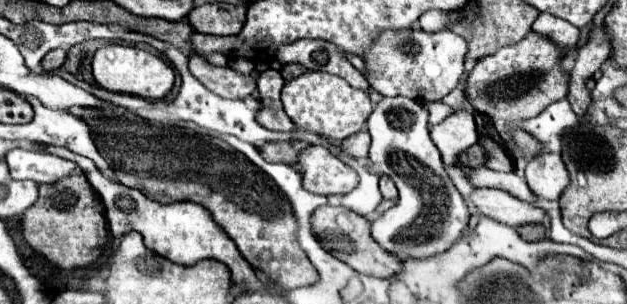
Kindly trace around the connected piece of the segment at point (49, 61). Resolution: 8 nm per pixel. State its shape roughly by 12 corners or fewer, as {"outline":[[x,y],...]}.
{"outline":[[55,49],[43,57],[41,65],[47,73],[59,69],[65,51]]}

